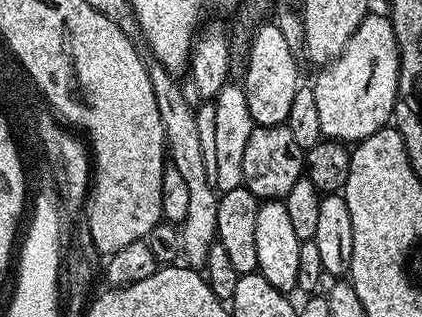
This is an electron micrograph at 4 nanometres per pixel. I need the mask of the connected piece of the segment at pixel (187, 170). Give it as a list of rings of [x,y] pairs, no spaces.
[[[157,82],[154,86],[154,98],[157,100],[163,133],[166,134],[170,165],[180,171],[181,178],[189,189],[188,213],[179,226],[181,254],[188,267],[202,271],[206,267],[209,246],[214,244],[217,238],[215,232],[219,203],[218,195],[211,183],[207,154],[201,146],[195,108],[185,101],[178,82]]]

